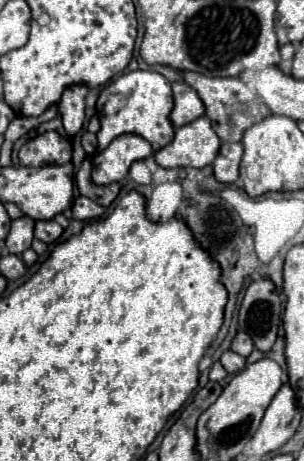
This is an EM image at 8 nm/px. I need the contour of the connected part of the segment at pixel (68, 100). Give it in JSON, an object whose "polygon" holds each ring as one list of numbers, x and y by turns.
{"polygon":[[68,87,58,103,58,111,62,115,64,131,68,139,74,139,74,135,82,129,82,123,85,119,85,97,88,93,86,87]]}

